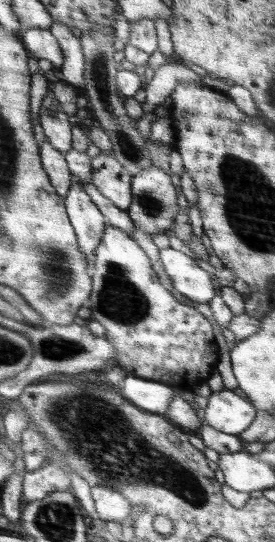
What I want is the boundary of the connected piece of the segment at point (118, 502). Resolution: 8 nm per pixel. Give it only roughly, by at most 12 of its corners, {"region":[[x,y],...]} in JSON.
{"region":[[107,486],[92,489],[99,518],[124,523],[132,501]]}

